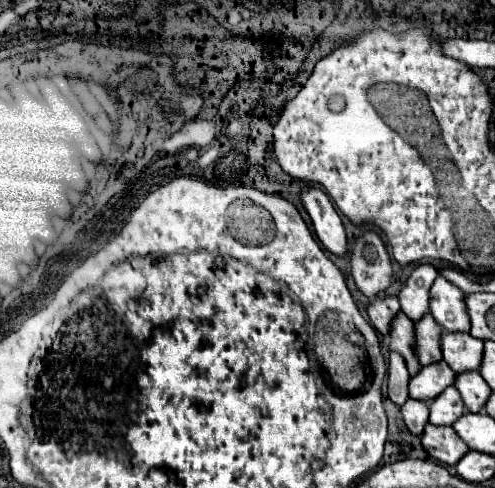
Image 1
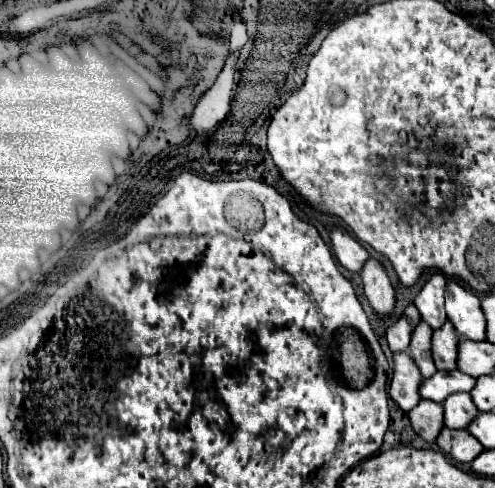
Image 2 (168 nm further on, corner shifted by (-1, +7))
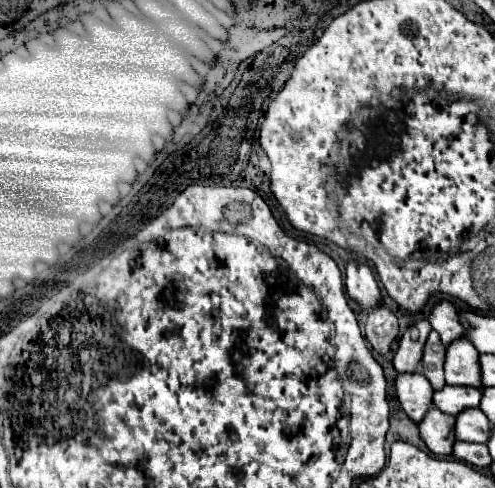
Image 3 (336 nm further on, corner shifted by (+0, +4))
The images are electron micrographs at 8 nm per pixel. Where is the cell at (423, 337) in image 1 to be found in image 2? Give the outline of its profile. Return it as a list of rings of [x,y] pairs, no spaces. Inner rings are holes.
[[[446,321],[440,329],[434,331],[432,357],[434,357],[436,369],[440,371],[456,369],[456,341],[458,341],[458,333],[450,321]]]

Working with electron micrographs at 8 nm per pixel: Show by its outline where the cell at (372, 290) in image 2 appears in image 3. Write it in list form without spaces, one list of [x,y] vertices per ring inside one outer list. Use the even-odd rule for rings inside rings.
[[[379,306],[369,314],[365,324],[365,338],[369,340],[369,344],[377,354],[387,354],[397,334],[399,334],[399,324],[389,308]]]

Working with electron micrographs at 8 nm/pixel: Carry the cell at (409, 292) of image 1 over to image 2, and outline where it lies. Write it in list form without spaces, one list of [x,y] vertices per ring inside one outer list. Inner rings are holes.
[[[436,271],[428,277],[428,281],[414,299],[414,305],[418,307],[422,321],[426,321],[432,329],[438,329],[446,321],[444,285],[446,285],[446,277]]]

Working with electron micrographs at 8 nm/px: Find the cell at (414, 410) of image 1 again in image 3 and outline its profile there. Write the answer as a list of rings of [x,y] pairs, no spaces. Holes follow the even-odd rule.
[[[431,408],[423,422],[419,424],[421,438],[427,448],[437,456],[451,456],[455,438],[451,438],[455,428],[455,416],[447,416],[437,408]]]

